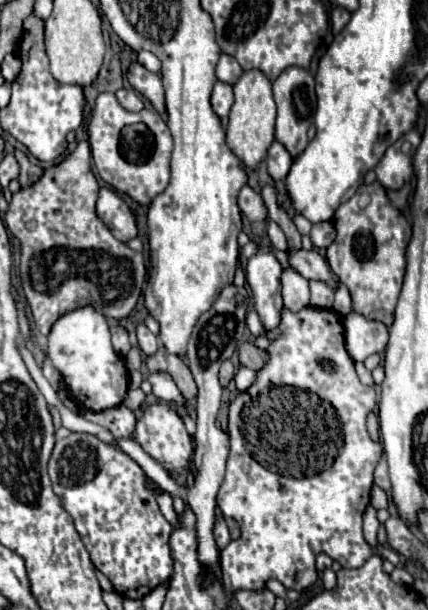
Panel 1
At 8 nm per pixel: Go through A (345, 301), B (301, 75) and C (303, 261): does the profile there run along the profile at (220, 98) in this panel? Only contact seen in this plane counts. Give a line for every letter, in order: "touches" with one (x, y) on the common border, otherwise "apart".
A: apart
B: apart
C: apart

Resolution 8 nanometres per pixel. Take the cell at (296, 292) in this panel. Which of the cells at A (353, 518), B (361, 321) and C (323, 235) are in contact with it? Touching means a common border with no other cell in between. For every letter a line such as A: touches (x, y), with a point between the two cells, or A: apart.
A: touches (295, 311)
B: apart
C: apart

